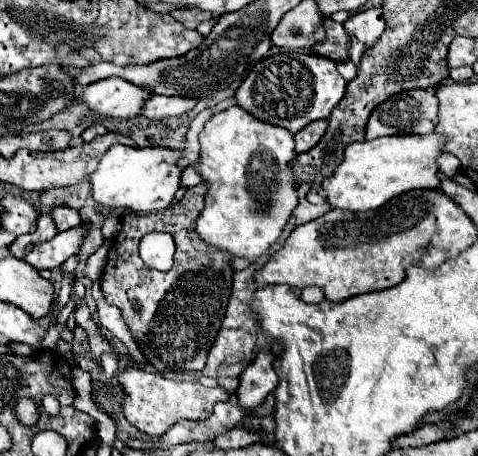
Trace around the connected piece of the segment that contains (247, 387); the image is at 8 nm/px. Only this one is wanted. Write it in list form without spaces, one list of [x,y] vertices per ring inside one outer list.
[[[263,348],[241,374],[237,396],[241,406],[247,410],[247,414],[259,404],[263,404],[265,396],[273,392],[275,386],[279,384],[279,376],[273,368],[273,362],[275,362],[275,354],[269,348]]]

